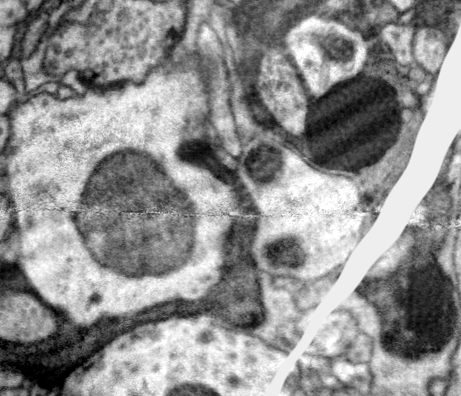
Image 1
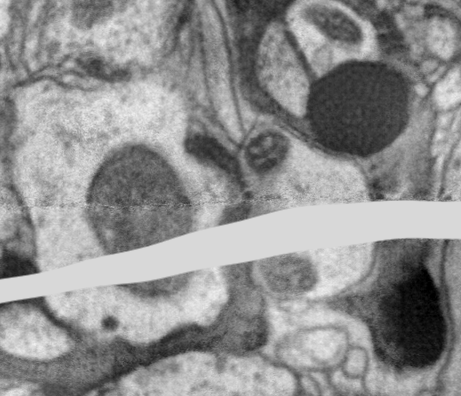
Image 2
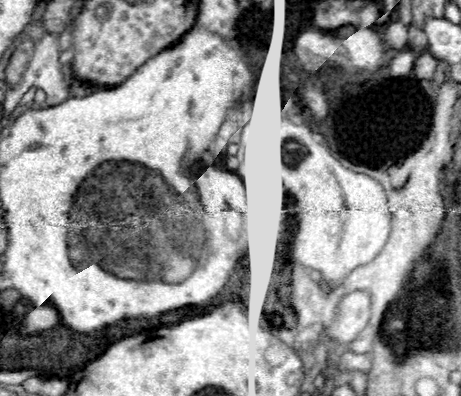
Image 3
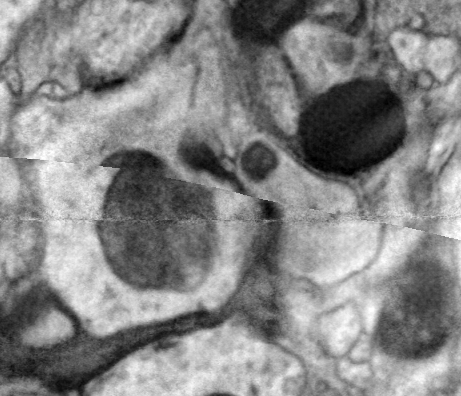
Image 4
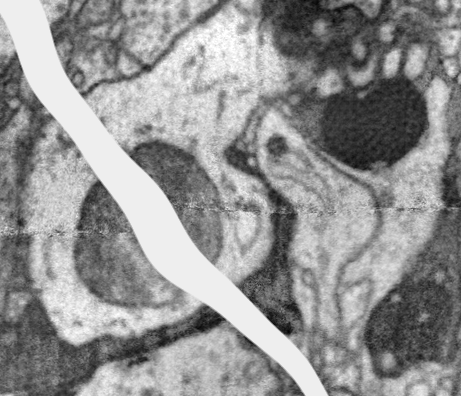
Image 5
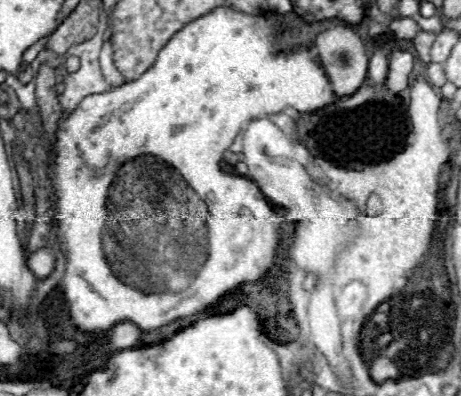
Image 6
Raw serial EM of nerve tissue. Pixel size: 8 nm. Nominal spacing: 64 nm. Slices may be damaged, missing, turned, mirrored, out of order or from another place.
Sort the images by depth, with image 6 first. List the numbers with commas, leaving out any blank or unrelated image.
6, 5, 3, 4, 1, 2

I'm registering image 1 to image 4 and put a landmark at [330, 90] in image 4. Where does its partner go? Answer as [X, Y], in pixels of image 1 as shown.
[333, 88]

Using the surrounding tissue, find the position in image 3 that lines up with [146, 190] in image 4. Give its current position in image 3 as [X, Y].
[114, 195]

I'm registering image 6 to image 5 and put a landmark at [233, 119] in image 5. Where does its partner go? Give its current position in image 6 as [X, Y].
[220, 128]

